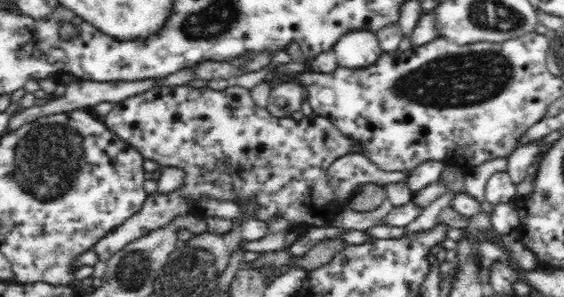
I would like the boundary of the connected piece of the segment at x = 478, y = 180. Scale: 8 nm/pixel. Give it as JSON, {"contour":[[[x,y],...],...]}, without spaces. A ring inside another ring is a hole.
{"contour":[[[498,157],[498,159],[485,161],[482,165],[474,167],[474,169],[464,177],[464,188],[466,189],[466,193],[480,202],[480,208],[486,214],[492,212],[494,208],[494,204],[490,203],[485,197],[487,181],[495,172],[507,171],[507,164],[507,159]]]}

